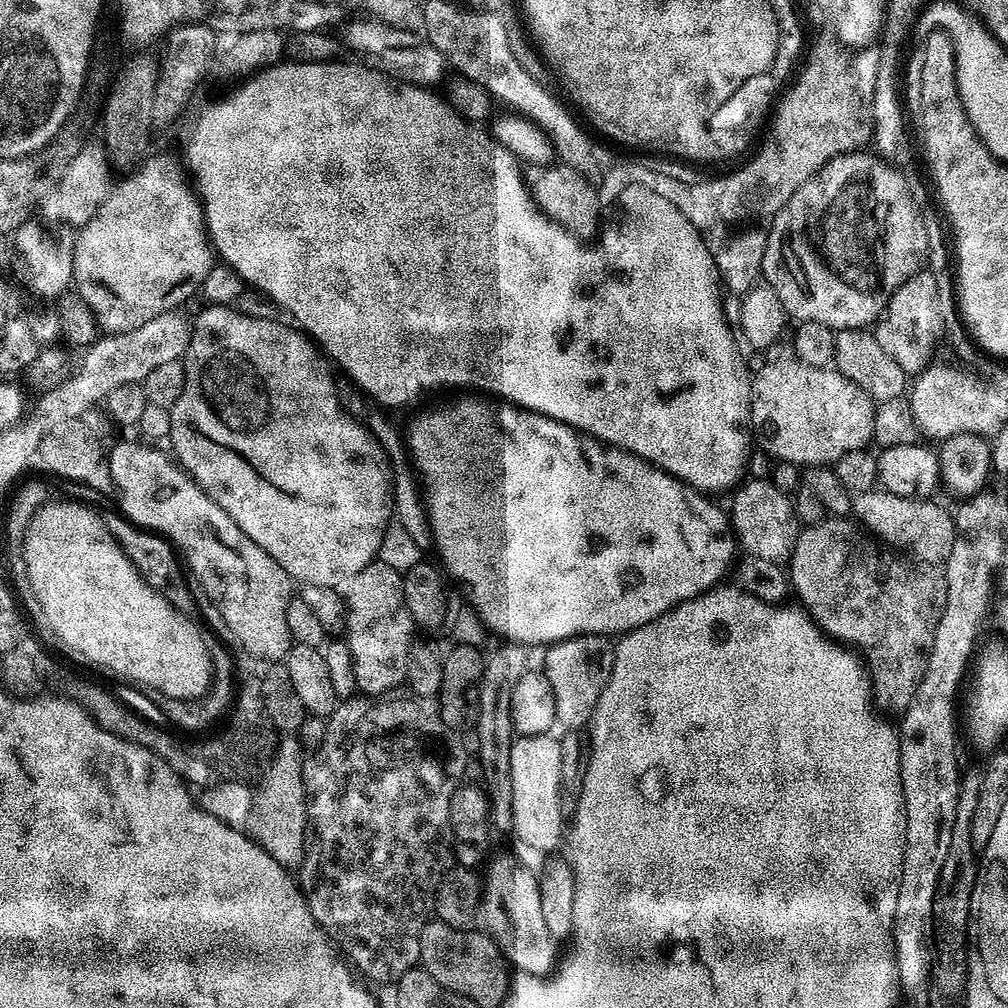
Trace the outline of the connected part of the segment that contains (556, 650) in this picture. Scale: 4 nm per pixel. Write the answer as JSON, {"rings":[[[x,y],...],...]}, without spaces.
{"rings":[[[575,636],[547,645],[543,652],[542,671],[550,682],[550,690],[554,690],[556,724],[564,730],[580,730],[583,724],[591,725],[598,698],[602,698],[602,690],[610,682],[616,657],[613,641],[607,636]]]}

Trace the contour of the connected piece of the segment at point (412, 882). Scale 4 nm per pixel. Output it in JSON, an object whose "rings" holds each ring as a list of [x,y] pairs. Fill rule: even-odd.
{"rings":[[[355,694],[349,700],[341,699],[332,715],[326,720],[326,734],[319,748],[311,753],[312,757],[304,760],[304,793],[308,803],[308,833],[304,862],[298,872],[298,883],[308,901],[308,909],[320,927],[338,945],[345,957],[356,963],[356,968],[364,976],[369,976],[376,984],[395,985],[401,978],[420,964],[420,939],[422,930],[433,919],[436,906],[436,891],[442,878],[448,872],[452,860],[450,841],[450,798],[454,798],[454,790],[460,787],[465,779],[464,771],[468,768],[470,752],[460,745],[456,736],[448,733],[449,725],[440,713],[439,699],[430,696],[396,696],[391,698],[373,698],[363,694]]]}

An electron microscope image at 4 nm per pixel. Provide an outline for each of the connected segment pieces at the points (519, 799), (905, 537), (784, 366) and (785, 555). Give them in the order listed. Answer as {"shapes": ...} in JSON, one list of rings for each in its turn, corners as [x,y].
{"shapes":[[[[543,732],[533,736],[517,736],[510,746],[510,790],[512,791],[511,835],[516,835],[520,844],[525,844],[532,852],[552,854],[566,840],[566,818],[560,805],[560,783],[562,782],[562,750],[555,735]]],[[[881,488],[859,492],[853,497],[855,519],[883,543],[908,553],[923,564],[941,565],[948,560],[956,537],[955,517],[933,499],[890,494]]],[[[789,358],[787,360],[768,360],[760,369],[755,369],[752,376],[752,418],[750,427],[757,445],[761,444],[777,461],[797,466],[823,464],[835,465],[842,454],[850,454],[850,450],[868,448],[873,443],[874,414],[876,404],[871,396],[862,390],[850,378],[846,378],[835,367],[819,368],[806,366],[802,361]]],[[[768,478],[745,479],[731,496],[730,523],[737,545],[754,558],[762,558],[765,562],[774,562],[781,566],[787,565],[792,559],[796,540],[802,531],[802,525],[796,518],[793,497],[778,490],[778,486],[774,486]]]]}

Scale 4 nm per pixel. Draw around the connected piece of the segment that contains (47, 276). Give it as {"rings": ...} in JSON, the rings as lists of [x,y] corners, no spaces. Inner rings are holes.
{"rings":[[[34,217],[23,219],[16,230],[14,240],[12,239],[15,260],[17,254],[19,255],[16,260],[16,274],[34,293],[54,300],[67,291],[73,283],[73,246],[76,232],[69,224],[58,222],[52,228],[48,223]]]}

